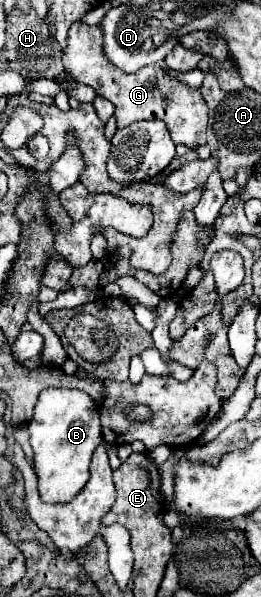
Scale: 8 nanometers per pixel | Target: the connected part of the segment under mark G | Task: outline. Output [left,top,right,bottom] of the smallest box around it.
[63,22,209,148]

